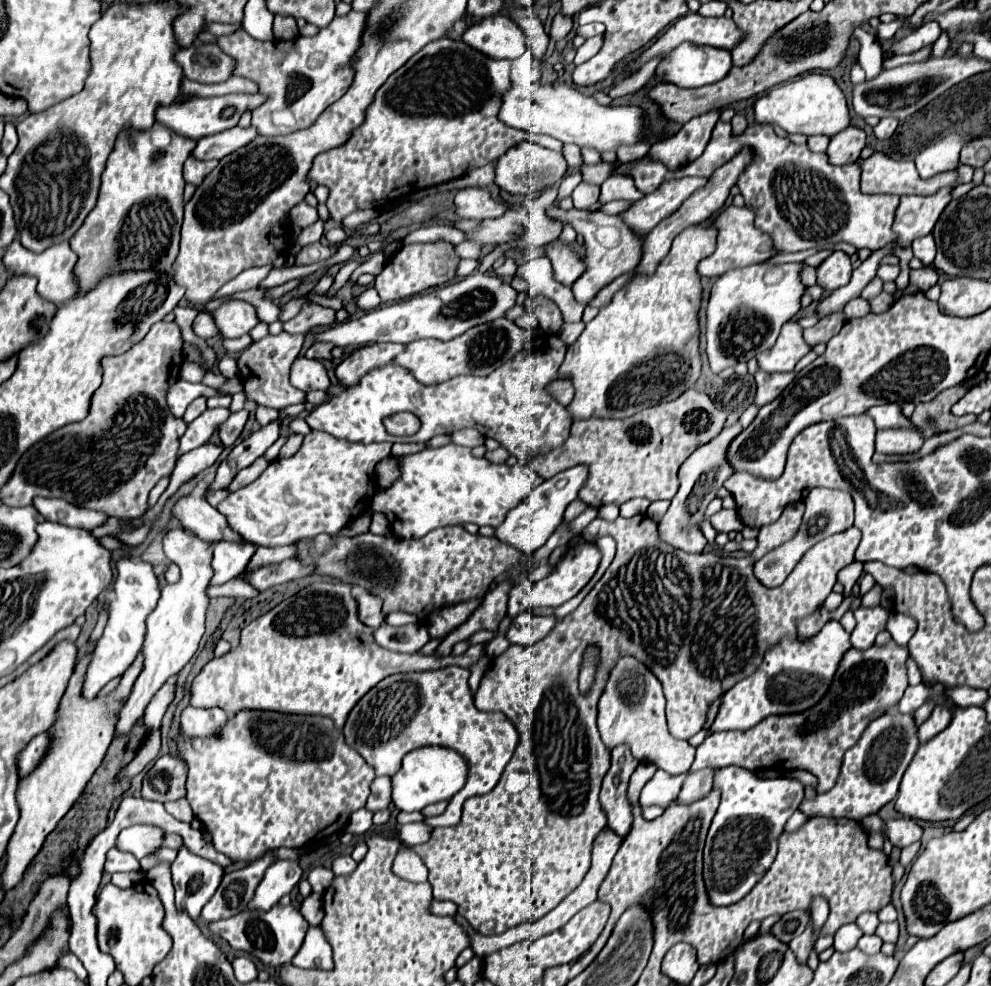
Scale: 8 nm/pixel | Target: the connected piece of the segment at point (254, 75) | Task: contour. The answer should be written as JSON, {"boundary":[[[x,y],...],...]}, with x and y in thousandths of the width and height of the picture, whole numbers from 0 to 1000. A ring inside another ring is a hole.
{"boundary":[[[353,11],[347,17],[337,17],[333,21],[333,25],[325,27],[317,38],[301,35],[295,42],[276,42],[276,40],[260,42],[254,35],[250,35],[246,27],[242,27],[240,31],[236,31],[232,35],[218,38],[218,46],[228,56],[232,56],[238,64],[234,76],[242,76],[242,78],[256,82],[262,88],[262,94],[266,94],[266,98],[268,98],[266,106],[262,106],[254,113],[254,127],[260,129],[262,137],[291,137],[301,131],[309,131],[321,121],[321,117],[333,104],[337,104],[343,96],[349,94],[349,90],[353,88],[355,78],[357,78],[357,72],[353,70],[353,60],[363,46],[363,35],[367,31],[367,21],[369,21],[367,15],[369,13]]]}

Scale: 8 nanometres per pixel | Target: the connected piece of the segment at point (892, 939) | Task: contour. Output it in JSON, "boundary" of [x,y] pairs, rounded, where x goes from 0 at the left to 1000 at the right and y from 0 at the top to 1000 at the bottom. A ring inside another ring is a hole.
{"boundary":[[[900,934],[900,936],[888,936],[886,942],[884,942],[884,948],[890,950],[892,956],[904,956],[904,954],[906,954],[906,948],[908,948],[906,934]]]}

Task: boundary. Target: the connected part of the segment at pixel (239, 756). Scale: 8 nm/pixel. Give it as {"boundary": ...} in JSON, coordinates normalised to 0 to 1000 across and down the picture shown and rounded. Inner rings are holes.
{"boundary":[[[246,719],[246,721],[238,723],[238,727],[234,727],[226,733],[226,743],[222,743],[222,747],[202,747],[202,752],[182,752],[182,745],[180,745],[178,754],[180,754],[180,768],[190,776],[190,792],[188,792],[190,806],[188,806],[188,810],[192,812],[196,827],[204,833],[208,843],[214,847],[216,859],[222,865],[226,865],[228,869],[232,869],[236,875],[256,873],[256,871],[264,869],[268,863],[281,861],[281,859],[309,859],[309,857],[329,851],[335,845],[347,843],[353,827],[359,820],[369,816],[369,810],[373,806],[373,796],[377,792],[377,780],[367,772],[367,768],[363,768],[363,764],[359,764],[355,758],[349,756],[347,745],[345,745],[345,741],[341,741],[337,737],[337,731],[333,727],[323,727],[323,725],[293,725],[293,723],[270,723],[270,721]]]}

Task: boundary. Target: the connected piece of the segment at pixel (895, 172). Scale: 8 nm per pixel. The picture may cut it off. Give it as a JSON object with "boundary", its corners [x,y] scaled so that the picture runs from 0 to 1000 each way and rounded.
{"boundary":[[[880,155],[876,161],[866,161],[866,167],[870,171],[872,196],[940,198],[967,184],[967,171],[938,182],[928,182],[920,163],[904,163],[894,155]]]}

